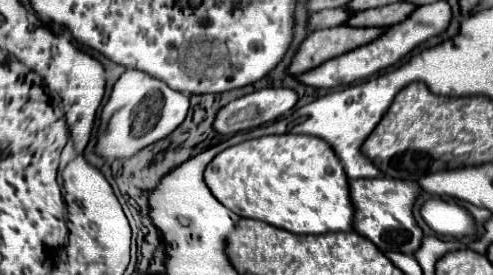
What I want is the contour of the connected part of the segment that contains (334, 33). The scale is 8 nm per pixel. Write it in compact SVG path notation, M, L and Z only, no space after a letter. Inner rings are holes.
M335 26L319 32L311 32L295 52L291 64L287 66L287 74L307 72L335 56L341 56L349 50L355 50L371 40L375 40L383 30L379 28L351 28L351 26Z

